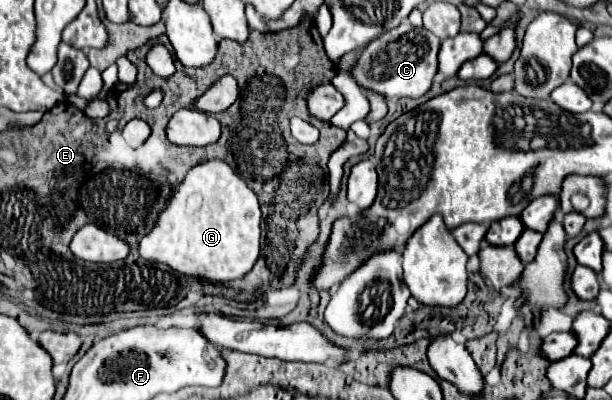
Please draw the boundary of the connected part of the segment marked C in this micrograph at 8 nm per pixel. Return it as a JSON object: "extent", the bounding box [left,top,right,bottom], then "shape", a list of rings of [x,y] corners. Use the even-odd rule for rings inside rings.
{"extent":[350,19,440,99],"shape":[[[406,19],[400,23],[400,27],[382,33],[378,39],[374,39],[374,43],[360,51],[354,67],[350,69],[350,77],[358,83],[358,87],[374,91],[384,99],[418,99],[430,89],[436,75],[438,47],[440,39],[436,35],[424,27],[412,27]]]}

